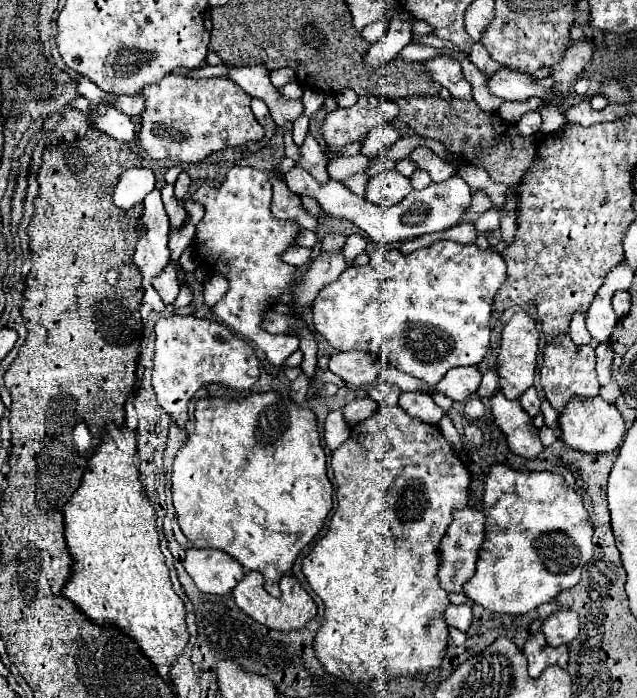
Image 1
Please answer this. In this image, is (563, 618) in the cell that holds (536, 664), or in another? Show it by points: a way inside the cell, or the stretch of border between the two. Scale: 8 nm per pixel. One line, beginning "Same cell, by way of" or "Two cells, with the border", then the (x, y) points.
Two cells, with the border (541, 632), (544, 634), (546, 641), (552, 647), (559, 647), (560, 645), (565, 644), (568, 646)

